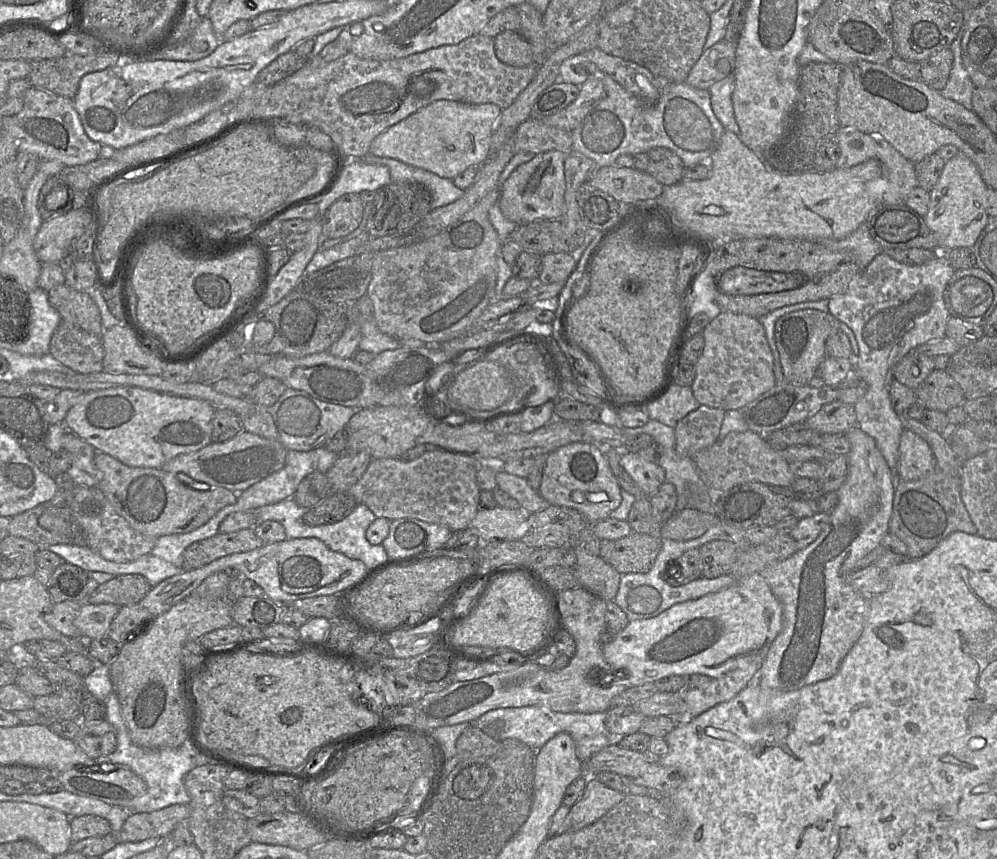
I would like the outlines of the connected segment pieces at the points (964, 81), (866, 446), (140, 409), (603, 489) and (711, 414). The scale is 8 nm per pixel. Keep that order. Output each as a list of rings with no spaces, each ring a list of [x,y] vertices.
[[[963,27],[949,47],[953,53],[953,63],[948,82],[945,88],[940,91],[940,94],[963,105],[966,109],[972,110],[972,95],[976,87],[968,76],[963,64],[961,55],[962,36]]]
[[[857,425],[845,435],[850,443],[848,474],[836,491],[838,503],[830,512],[829,524],[807,547],[760,573],[783,610],[782,629],[764,652],[757,672],[763,688],[795,691],[831,678],[864,629],[868,599],[850,585],[848,577],[857,562],[889,532],[897,474],[889,468],[875,440]]]
[[[119,386],[86,392],[83,397],[67,412],[64,419],[64,425],[66,426],[68,431],[73,432],[78,437],[92,445],[97,452],[108,454],[127,466],[160,469],[166,462],[168,462],[172,458],[182,454],[196,452],[212,443],[212,419],[215,412],[216,408],[205,400],[164,395],[155,391],[134,386]]]
[[[574,442],[548,454],[539,494],[552,506],[572,508],[592,523],[608,518],[622,501],[621,488],[604,453],[595,445]]]
[[[700,405],[674,428],[675,449],[679,457],[690,457],[712,446],[719,437],[725,410]]]

